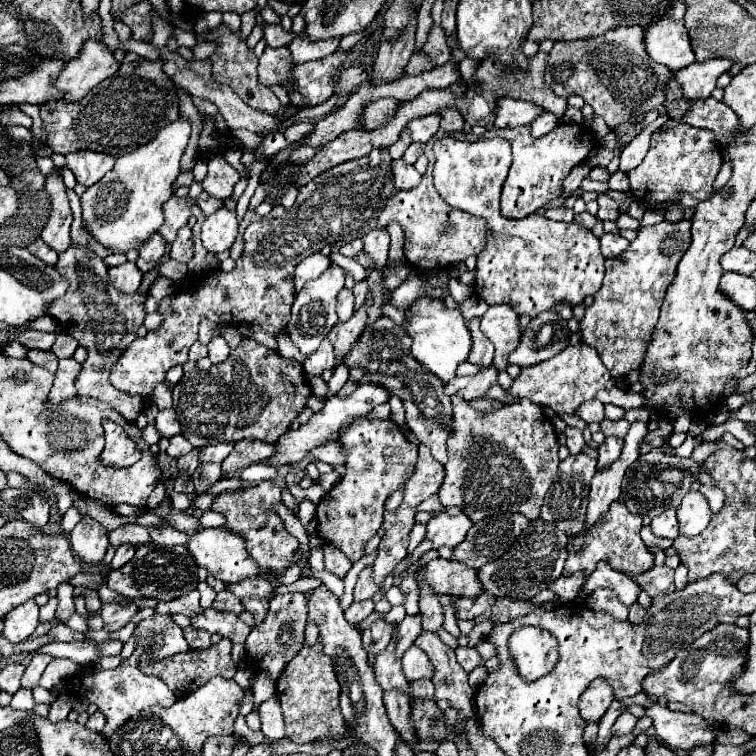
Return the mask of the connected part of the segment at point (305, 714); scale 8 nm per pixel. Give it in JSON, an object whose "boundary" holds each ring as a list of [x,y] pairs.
{"boundary":[[[320,638],[314,646],[302,644],[302,650],[286,664],[282,676],[276,682],[278,702],[282,706],[286,738],[294,744],[308,744],[320,738],[340,738],[346,732],[346,722],[340,714],[340,684],[336,680],[334,668],[326,668]]]}

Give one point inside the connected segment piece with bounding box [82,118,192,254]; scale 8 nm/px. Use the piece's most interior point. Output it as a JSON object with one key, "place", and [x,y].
{"place":[124,209]}

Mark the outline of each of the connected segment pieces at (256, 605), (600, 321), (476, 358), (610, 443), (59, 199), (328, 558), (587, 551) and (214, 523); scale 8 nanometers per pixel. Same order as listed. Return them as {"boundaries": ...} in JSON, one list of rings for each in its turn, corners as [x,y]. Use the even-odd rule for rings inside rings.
{"boundaries":[[[[252,598],[252,600],[244,600],[242,602],[244,604],[244,608],[254,616],[254,626],[258,626],[258,624],[262,624],[262,620],[266,618],[266,614],[268,614],[268,602],[264,600],[264,598]]],[[[664,220],[654,226],[640,226],[638,236],[630,242],[630,246],[620,256],[606,260],[602,288],[594,294],[594,304],[586,308],[584,318],[580,320],[580,330],[582,344],[598,350],[600,360],[614,382],[618,378],[626,378],[634,370],[640,370],[644,362],[666,290],[674,282],[682,254],[688,250],[690,226],[690,220]]],[[[474,318],[472,322],[468,322],[470,332],[472,332],[472,352],[470,352],[470,362],[478,364],[478,366],[490,366],[492,364],[492,356],[494,356],[494,344],[480,332],[478,328],[480,318]]],[[[608,436],[604,440],[604,444],[600,444],[598,448],[598,468],[606,468],[610,462],[614,462],[614,458],[618,458],[620,450],[624,446],[624,440],[622,438],[616,438],[616,436]]],[[[56,168],[46,178],[46,192],[50,196],[50,218],[42,228],[42,240],[62,254],[70,246],[70,224],[72,224],[72,210],[66,196],[66,186],[62,180],[60,170]]],[[[326,544],[322,546],[324,550],[324,564],[326,564],[326,570],[334,572],[338,578],[344,578],[346,572],[352,568],[352,562],[342,554],[340,548],[336,548],[334,544]]],[[[612,502],[608,512],[604,512],[600,520],[594,526],[590,526],[588,532],[574,538],[572,548],[576,550],[576,554],[568,554],[562,576],[572,576],[574,572],[582,572],[584,578],[588,578],[596,570],[598,562],[606,562],[614,566],[614,570],[632,578],[650,570],[654,566],[654,556],[644,546],[640,538],[640,528],[642,528],[642,516],[630,514],[626,506],[622,506],[622,502]]],[[[208,510],[204,513],[204,516],[200,518],[200,524],[204,528],[224,528],[226,526],[226,518],[214,510]]]]}

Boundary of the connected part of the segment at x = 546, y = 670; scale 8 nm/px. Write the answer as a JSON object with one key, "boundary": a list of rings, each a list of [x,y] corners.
{"boundary":[[[522,626],[510,634],[508,652],[526,682],[550,674],[558,662],[558,640],[544,628]]]}

